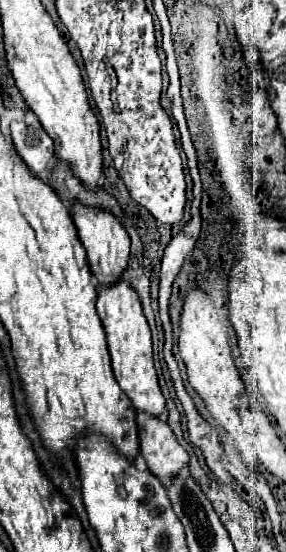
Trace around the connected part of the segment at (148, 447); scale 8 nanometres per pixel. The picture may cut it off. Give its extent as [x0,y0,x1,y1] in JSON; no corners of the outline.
[135,412,189,480]

